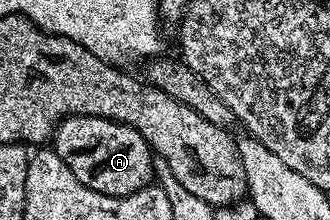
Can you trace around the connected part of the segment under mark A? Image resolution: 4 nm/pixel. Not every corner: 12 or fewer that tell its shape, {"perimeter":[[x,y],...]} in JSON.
{"perimeter":[[70,115],[52,150],[96,193],[151,186],[156,155],[126,123]]}

